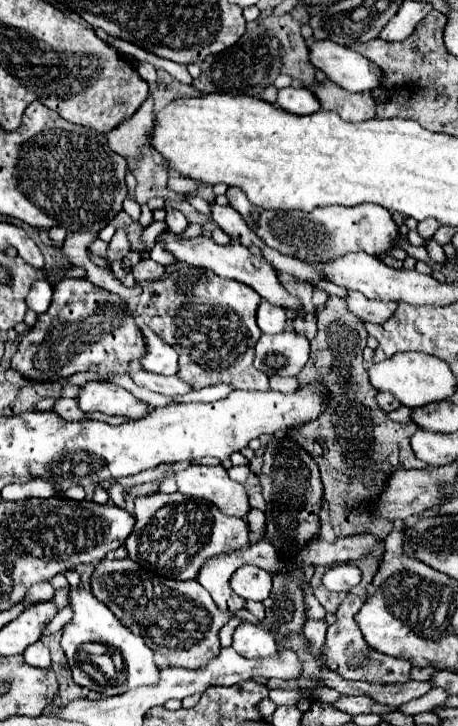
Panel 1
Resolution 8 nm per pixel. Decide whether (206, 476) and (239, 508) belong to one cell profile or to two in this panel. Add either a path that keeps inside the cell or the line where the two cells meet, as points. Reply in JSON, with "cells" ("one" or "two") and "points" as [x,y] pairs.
{"cells":"one","points":[[225,490]]}

